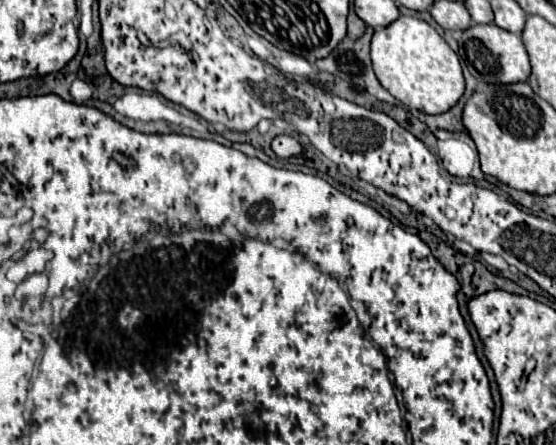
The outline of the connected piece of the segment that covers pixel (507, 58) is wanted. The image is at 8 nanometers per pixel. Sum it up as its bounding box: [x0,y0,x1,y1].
[459,24,531,84]

